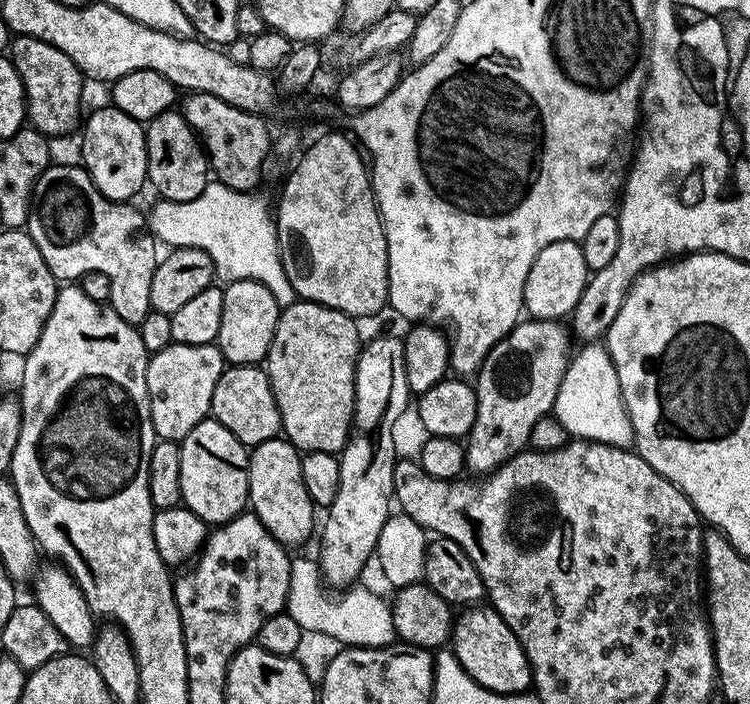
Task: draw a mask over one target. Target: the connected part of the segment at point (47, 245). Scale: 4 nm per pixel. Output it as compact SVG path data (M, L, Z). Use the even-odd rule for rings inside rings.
M49 163L32 187L32 205L26 231L36 243L52 275L60 282L76 282L88 272L101 272L110 278L110 307L127 324L139 326L150 311L150 278L154 278L154 246L157 239L149 221L128 202L112 201L98 190L87 169L76 164Z

